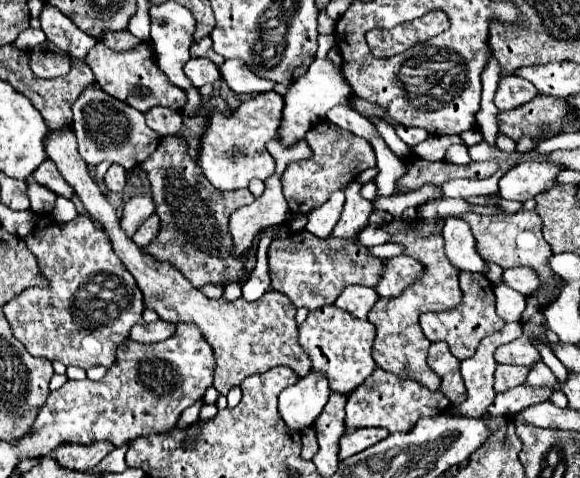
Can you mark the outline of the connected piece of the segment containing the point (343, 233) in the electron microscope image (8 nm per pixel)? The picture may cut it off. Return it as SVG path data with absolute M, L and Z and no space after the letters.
M358 180L356 182L348 182L344 186L348 206L344 208L344 212L340 216L340 222L332 230L332 236L352 238L352 236L360 234L360 230L368 224L368 214L372 212L372 202L368 202L360 194L360 188L362 188L362 184Z

